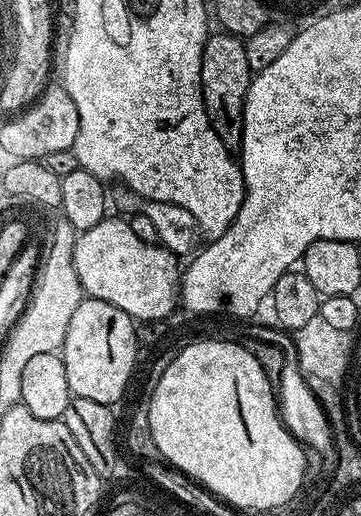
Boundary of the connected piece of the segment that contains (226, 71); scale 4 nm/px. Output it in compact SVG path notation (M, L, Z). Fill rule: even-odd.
M209 34L207 41L204 43L204 48L202 49L202 69L200 70L200 88L202 89L202 97L204 98L204 108L208 114L210 125L214 129L214 133L218 133L222 145L226 145L230 149L236 149L239 148L244 136L246 97L252 84L254 72L250 69L250 61L246 61L244 40L238 35L219 34Z

